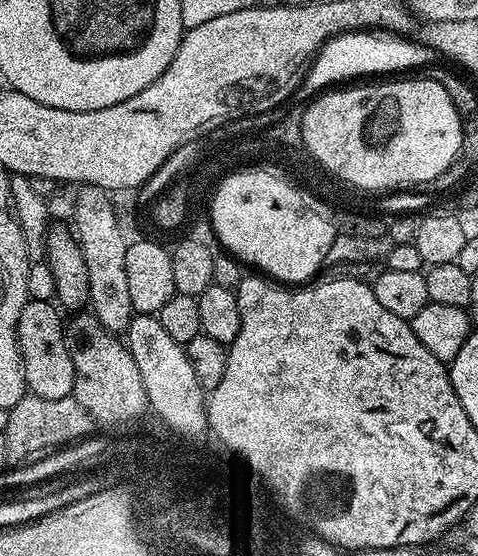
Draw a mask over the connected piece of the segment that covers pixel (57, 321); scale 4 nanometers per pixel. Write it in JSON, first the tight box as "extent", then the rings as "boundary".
{"extent":[18,299,74,399],"boundary":[[[30,299],[24,305],[18,322],[18,352],[22,358],[22,372],[26,378],[26,390],[36,397],[59,399],[74,394],[74,366],[70,356],[70,347],[66,343],[64,319],[61,319],[59,308],[45,299]]]}

